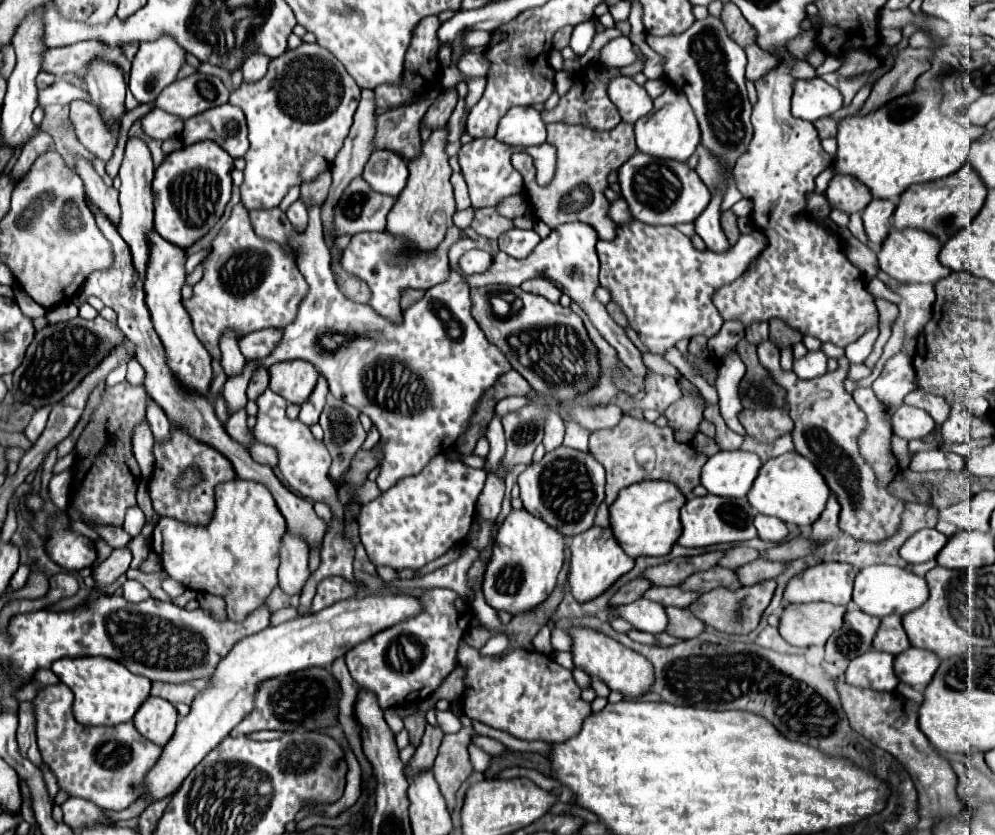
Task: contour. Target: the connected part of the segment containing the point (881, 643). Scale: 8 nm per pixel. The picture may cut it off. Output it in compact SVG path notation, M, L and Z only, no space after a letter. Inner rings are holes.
M898 614L882 618L876 638L872 642L872 648L878 652L888 652L892 656L910 648L910 642L908 642L906 632L902 628L902 618Z

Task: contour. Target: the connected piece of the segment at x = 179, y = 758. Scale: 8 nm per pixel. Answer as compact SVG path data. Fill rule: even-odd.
M368 594L364 598L340 600L316 614L298 616L278 626L268 626L258 634L242 638L234 650L228 652L224 660L216 666L208 686L192 700L190 712L178 718L176 732L164 746L164 752L156 766L144 778L144 798L156 802L170 796L180 788L184 778L202 762L202 758L214 750L224 736L252 710L252 698L256 696L256 686L264 678L278 678L282 674L292 674L304 668L322 666L328 668L336 658L344 656L352 646L362 640L372 638L380 630L392 628L402 620L414 618L424 610L420 598L396 594Z

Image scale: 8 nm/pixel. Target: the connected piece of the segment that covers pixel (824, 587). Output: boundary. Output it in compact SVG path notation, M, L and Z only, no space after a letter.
M824 562L794 576L784 592L788 604L830 602L846 606L852 600L854 568L842 562Z

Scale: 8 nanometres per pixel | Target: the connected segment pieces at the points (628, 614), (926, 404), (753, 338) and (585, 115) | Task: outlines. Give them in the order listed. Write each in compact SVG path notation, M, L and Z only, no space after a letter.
M640 598L638 602L632 602L626 606L618 606L616 612L620 614L620 618L628 620L636 630L642 630L642 632L662 634L668 628L666 608L646 598Z
M920 390L910 392L910 394L904 398L904 402L906 402L906 404L912 404L912 406L916 406L916 408L926 410L926 412L932 416L932 420L936 422L936 426L940 426L940 424L948 418L948 414L950 414L948 402L946 402L944 398L940 398L940 396L928 394L928 392L920 392Z
M758 322L758 324L752 324L748 330L746 330L746 340L752 342L752 344L758 344L762 340L768 338L768 324L766 322Z
M596 62L596 66L588 66L588 70L582 70L572 76L570 90L560 98L558 106L553 110L542 110L541 116L544 122L566 122L568 124L580 124L594 130L612 130L616 124L620 124L618 108L608 98L608 82L612 78L620 76L618 68L608 68Z

